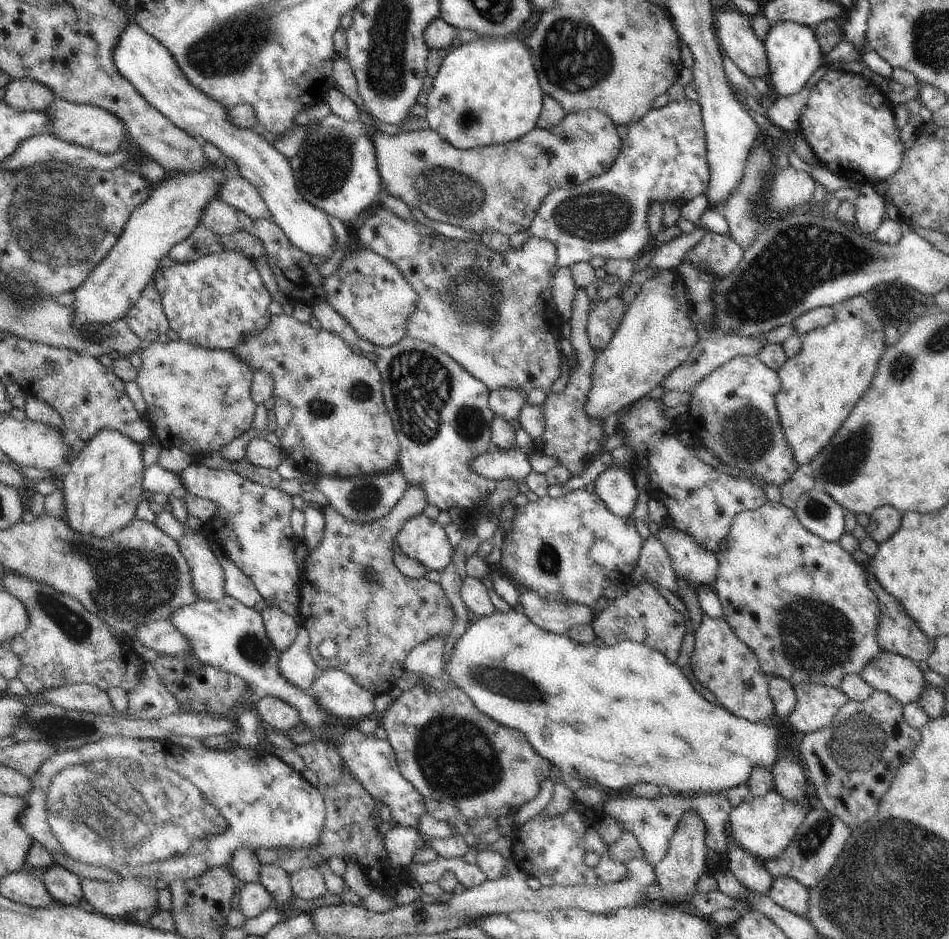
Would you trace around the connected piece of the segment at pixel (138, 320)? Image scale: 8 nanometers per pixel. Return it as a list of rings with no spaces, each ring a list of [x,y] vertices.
[[[154,281],[143,290],[143,294],[126,314],[125,319],[133,333],[138,335],[145,344],[164,338],[169,322],[164,314]]]

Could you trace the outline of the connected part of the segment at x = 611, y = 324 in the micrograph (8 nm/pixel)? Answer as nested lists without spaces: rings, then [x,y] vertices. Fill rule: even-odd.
[[[617,295],[608,302],[597,299],[589,312],[588,333],[590,346],[599,353],[611,341],[613,334],[619,328],[627,306],[622,300],[624,295]]]

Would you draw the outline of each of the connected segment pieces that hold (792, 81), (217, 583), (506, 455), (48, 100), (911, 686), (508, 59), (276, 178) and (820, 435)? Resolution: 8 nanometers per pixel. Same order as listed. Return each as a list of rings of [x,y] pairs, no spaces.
[[[792,21],[777,22],[771,25],[764,41],[769,60],[768,84],[774,98],[800,92],[810,77],[822,72],[824,56],[814,27]]]
[[[188,531],[178,541],[179,549],[189,564],[198,599],[219,601],[227,595],[225,572],[209,543],[200,531]]]
[[[516,447],[510,450],[486,451],[483,455],[473,458],[470,470],[487,479],[499,481],[503,478],[513,478],[522,481],[535,469],[535,463],[531,457]]]
[[[13,79],[6,86],[3,101],[16,110],[46,111],[56,98],[53,90],[32,79]]]
[[[882,651],[859,674],[874,690],[897,698],[903,705],[917,702],[927,686],[917,663],[911,658]]]
[[[478,36],[472,42],[449,49],[428,95],[426,117],[429,128],[457,149],[478,149],[522,138],[537,125],[545,95],[532,64],[531,50],[518,39]]]
[[[129,23],[113,51],[113,59],[119,73],[127,78],[127,81],[158,112],[193,139],[202,144],[210,143],[217,146],[223,152],[224,159],[234,160],[240,176],[256,188],[268,205],[272,221],[299,249],[312,256],[330,258],[336,250],[332,226],[322,209],[302,198],[288,157],[252,129],[236,126],[229,117],[229,110],[192,85],[168,48],[150,36],[141,26]]]
[[[858,295],[833,306],[835,317],[826,326],[814,329],[802,338],[800,352],[777,372],[781,387],[775,401],[786,440],[798,464],[809,463],[840,430],[854,407],[869,389],[884,352],[888,348],[884,338],[885,326],[878,318],[874,307],[864,295]]]

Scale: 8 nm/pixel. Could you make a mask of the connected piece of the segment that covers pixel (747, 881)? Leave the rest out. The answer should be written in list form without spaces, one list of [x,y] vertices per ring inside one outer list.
[[[726,821],[724,834],[727,842],[726,859],[727,870],[732,872],[738,882],[750,891],[767,894],[775,879],[763,865],[756,862],[756,858],[750,856],[738,841],[735,841],[731,833],[730,821]]]

